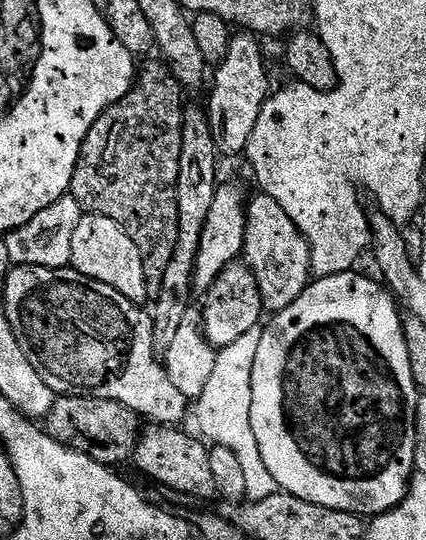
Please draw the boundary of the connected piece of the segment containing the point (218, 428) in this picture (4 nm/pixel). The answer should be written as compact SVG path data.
M255 326L250 328L250 332L243 334L240 339L234 340L234 344L219 350L206 388L202 388L200 397L194 402L196 426L201 430L199 433L212 446L230 448L230 452L234 452L234 456L240 462L246 484L244 498L249 502L266 500L266 496L274 496L278 492L274 476L270 476L270 468L266 468L266 460L262 460L258 440L254 440L254 424L250 424L252 365L254 356L258 356L258 344L262 344L263 335L264 326Z

